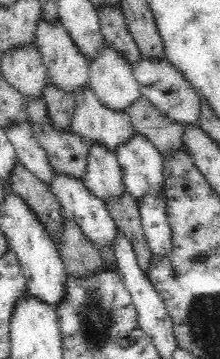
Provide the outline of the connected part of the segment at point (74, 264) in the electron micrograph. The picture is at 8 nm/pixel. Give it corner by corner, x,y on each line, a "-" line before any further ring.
64,214
61,220
61,231
54,241
67,274
74,277
93,275
104,264
100,250
74,221

